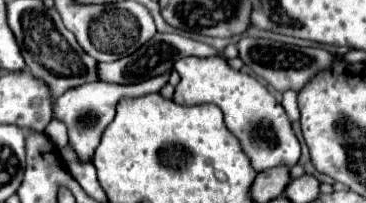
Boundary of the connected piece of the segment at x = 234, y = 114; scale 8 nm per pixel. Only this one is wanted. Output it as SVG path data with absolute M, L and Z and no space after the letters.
M185 56L177 60L175 70L181 74L181 82L175 86L173 100L183 106L201 102L217 104L225 114L225 126L241 140L245 154L251 158L251 166L261 172L275 166L295 166L299 160L299 140L291 130L291 122L281 104L267 92L267 88L249 74L241 74L227 66L223 56Z

